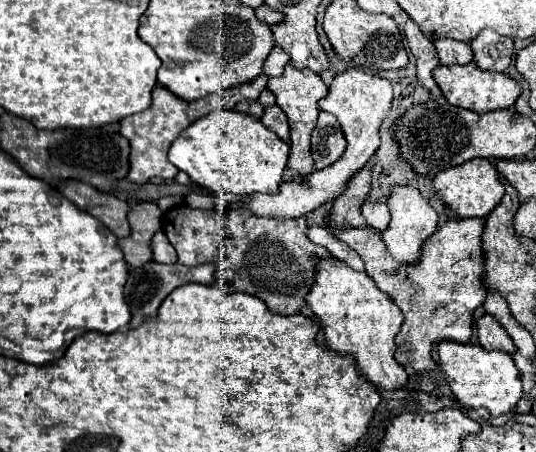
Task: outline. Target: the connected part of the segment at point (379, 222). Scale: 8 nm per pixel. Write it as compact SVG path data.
M366 201L362 205L362 215L364 215L366 223L370 223L370 227L374 227L378 231L386 229L386 225L390 221L390 215L386 213L386 203L382 203L382 201L378 201L378 203Z

